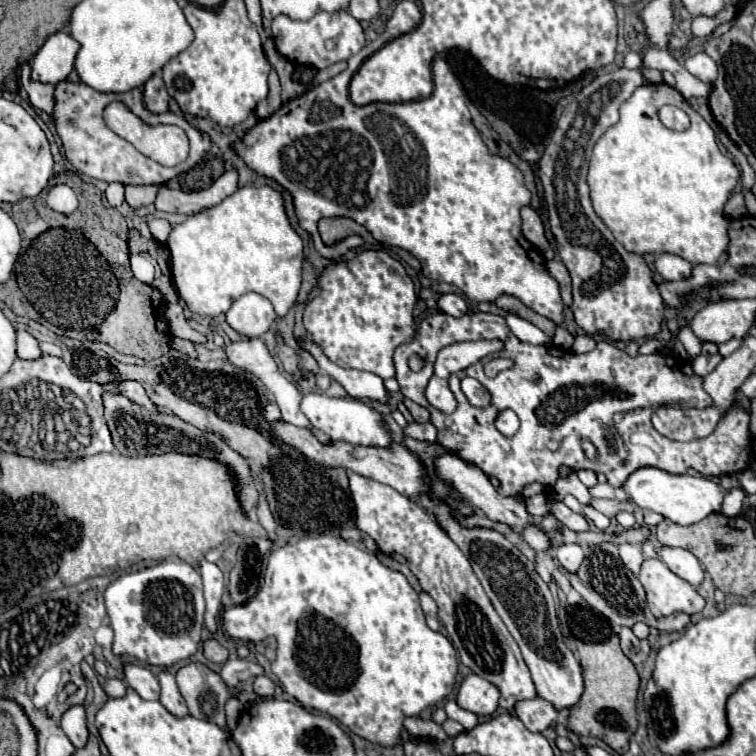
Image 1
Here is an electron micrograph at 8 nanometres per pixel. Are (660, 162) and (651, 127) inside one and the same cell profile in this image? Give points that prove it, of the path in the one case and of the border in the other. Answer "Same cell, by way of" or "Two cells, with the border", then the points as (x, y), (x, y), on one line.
Same cell, by way of (657, 145)

